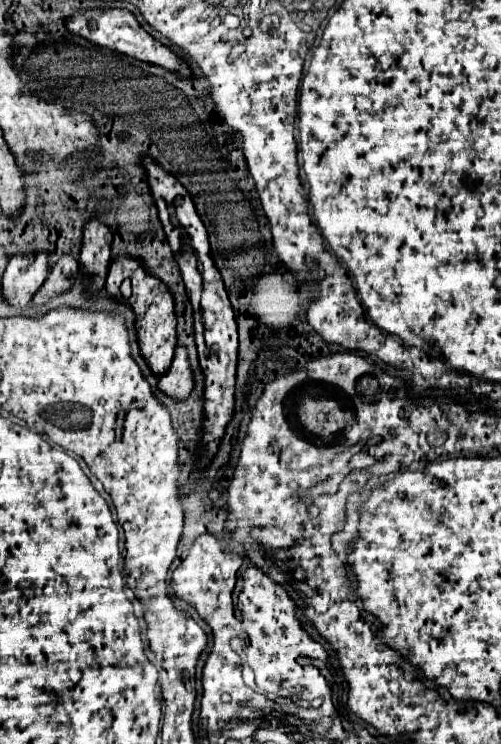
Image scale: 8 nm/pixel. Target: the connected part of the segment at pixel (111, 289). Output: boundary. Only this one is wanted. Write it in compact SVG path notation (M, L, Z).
M119 256L111 262L107 284L105 284L105 290L113 300L119 298L119 286L125 278L131 278L133 294L131 294L131 298L125 300L125 304L135 312L135 328L137 328L137 342L139 342L141 356L145 358L145 362L149 364L153 374L161 376L161 374L165 374L165 370L169 370L169 362L173 360L173 352L175 352L175 344L177 344L177 340L175 340L177 320L175 320L173 296L163 282L159 282L157 278L147 274L147 270L141 266L141 262L137 262L131 256Z

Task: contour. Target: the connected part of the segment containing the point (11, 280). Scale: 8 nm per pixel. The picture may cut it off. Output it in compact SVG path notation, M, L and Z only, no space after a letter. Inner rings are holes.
M47 252L13 256L9 260L9 266L3 274L3 284L1 284L5 302L23 310L47 278L47 270L49 270L47 260L49 260Z

